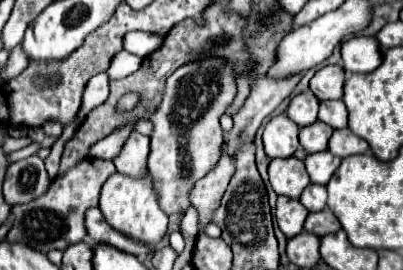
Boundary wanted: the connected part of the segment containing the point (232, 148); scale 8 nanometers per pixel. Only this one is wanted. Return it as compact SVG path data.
M302 74L290 76L286 80L270 80L256 76L250 84L250 96L242 104L242 108L232 116L234 126L230 132L224 134L226 154L234 158L240 146L250 144L254 140L256 130L260 128L262 120L274 112L274 108L294 90Z

